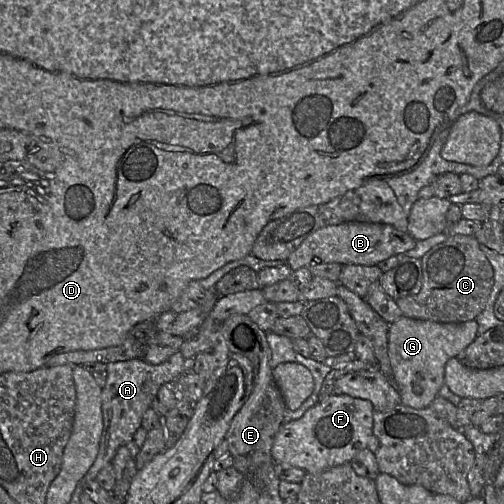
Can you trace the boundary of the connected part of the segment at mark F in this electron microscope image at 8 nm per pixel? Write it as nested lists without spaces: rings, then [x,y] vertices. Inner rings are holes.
[[[330,395],[310,408],[300,419],[283,423],[272,445],[275,464],[298,468],[309,474],[319,474],[334,466],[350,463],[354,456],[368,448],[373,434],[374,407],[371,402],[348,395]]]

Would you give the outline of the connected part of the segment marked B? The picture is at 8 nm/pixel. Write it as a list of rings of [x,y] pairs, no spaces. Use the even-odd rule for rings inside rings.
[[[348,221],[319,228],[309,234],[289,255],[285,263],[292,271],[312,263],[339,263],[341,265],[377,265],[379,262],[411,250],[416,244],[407,232],[385,223]]]

